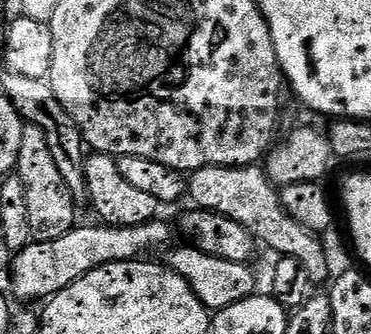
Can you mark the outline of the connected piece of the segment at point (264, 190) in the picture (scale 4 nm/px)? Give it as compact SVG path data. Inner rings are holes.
M206 166L187 177L187 195L192 196L192 204L206 212L222 214L226 218L234 218L238 226L246 226L255 238L257 245L276 252L277 257L289 256L302 266L306 266L306 274L310 274L313 285L327 285L328 256L324 253L324 244L317 233L311 232L288 214L282 206L280 193L275 184L268 178L267 171L260 166L247 168L223 168L222 166Z

